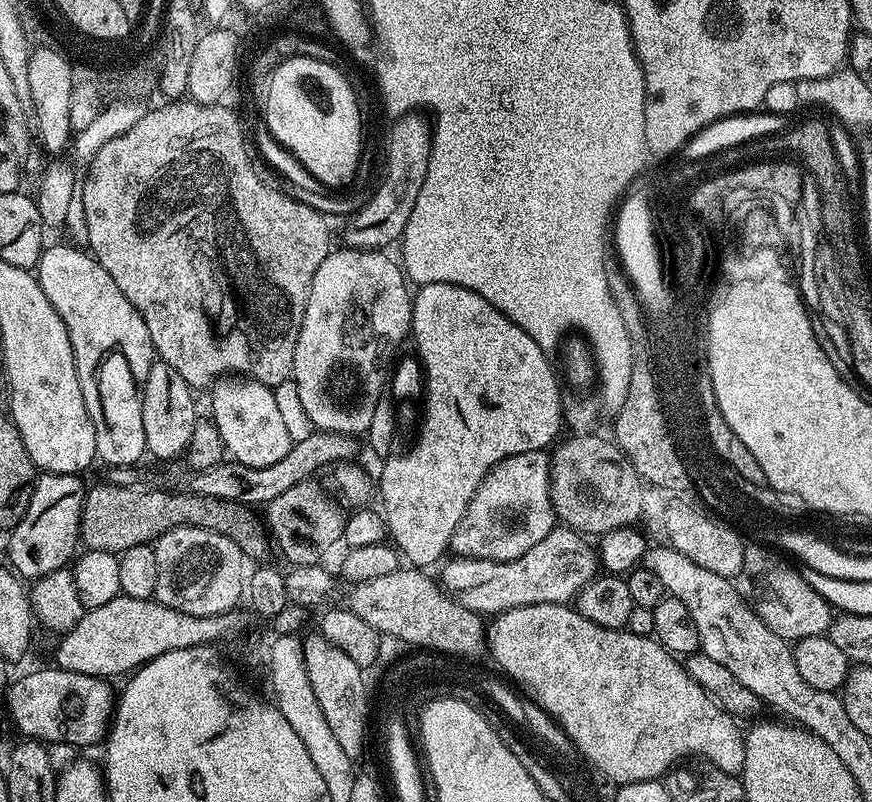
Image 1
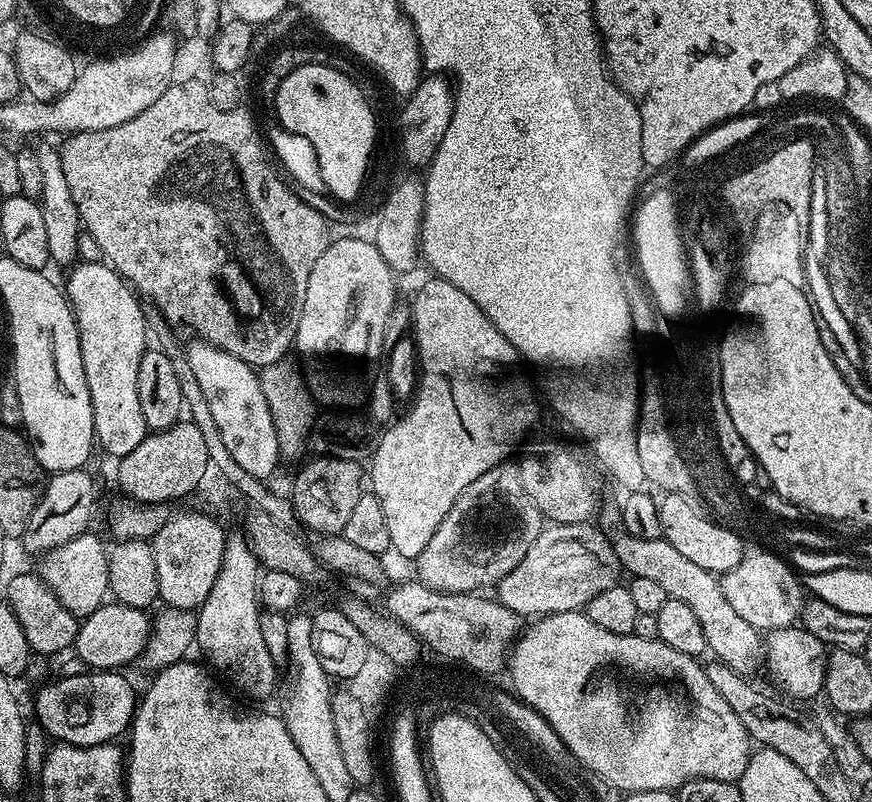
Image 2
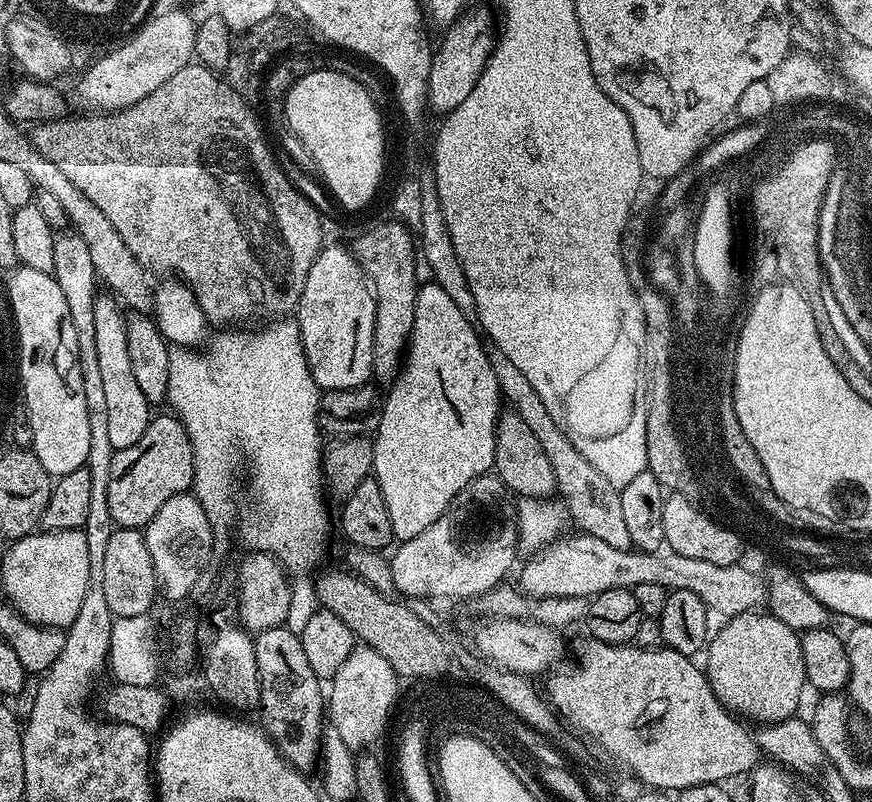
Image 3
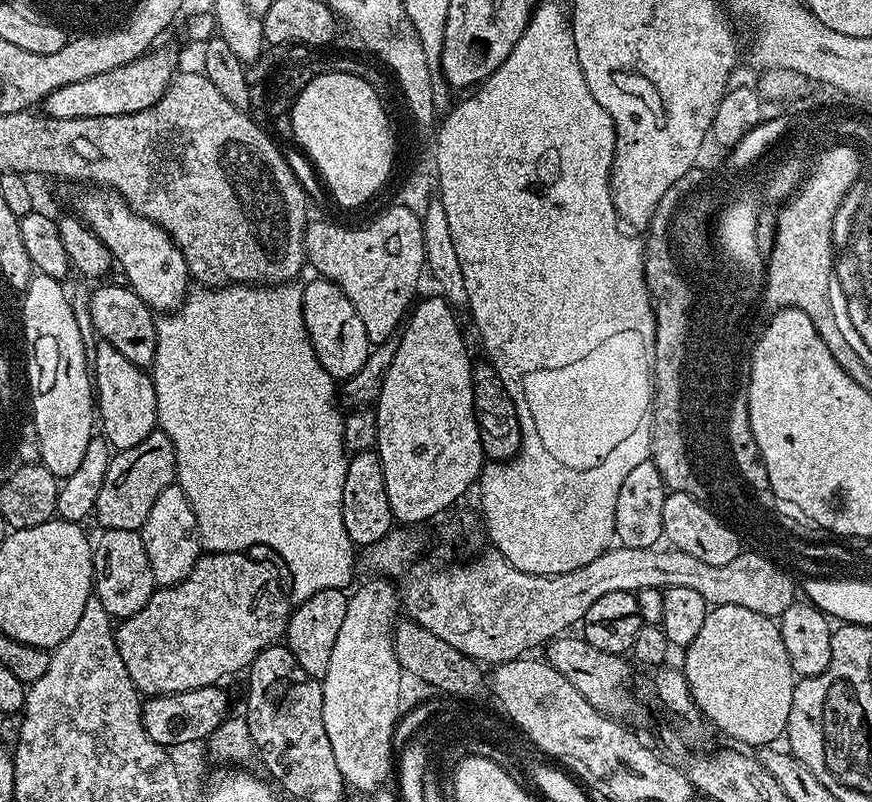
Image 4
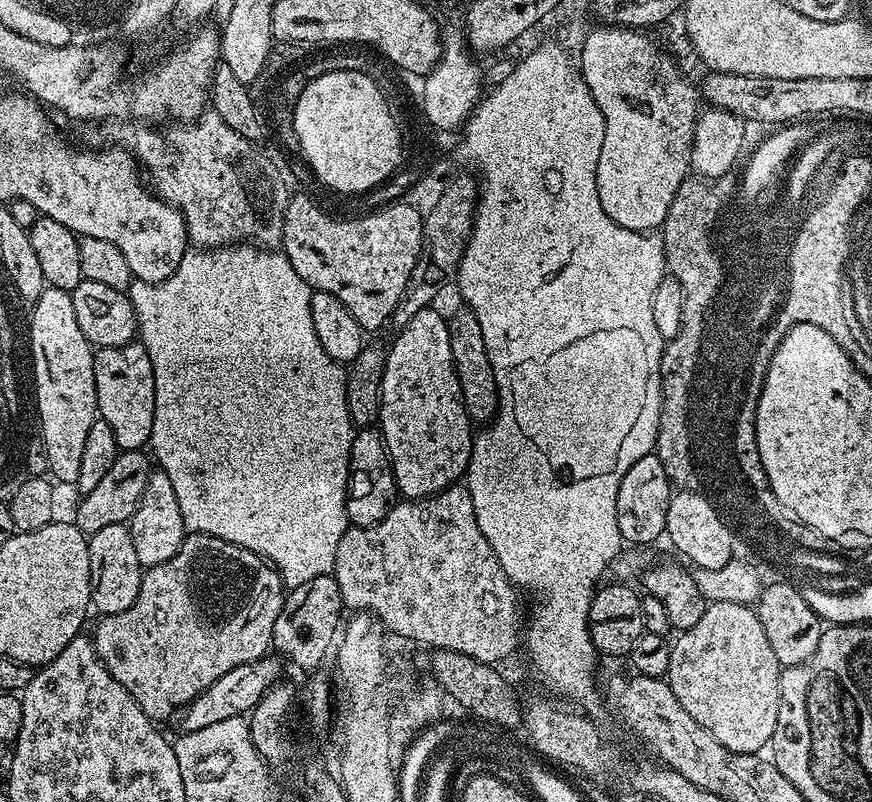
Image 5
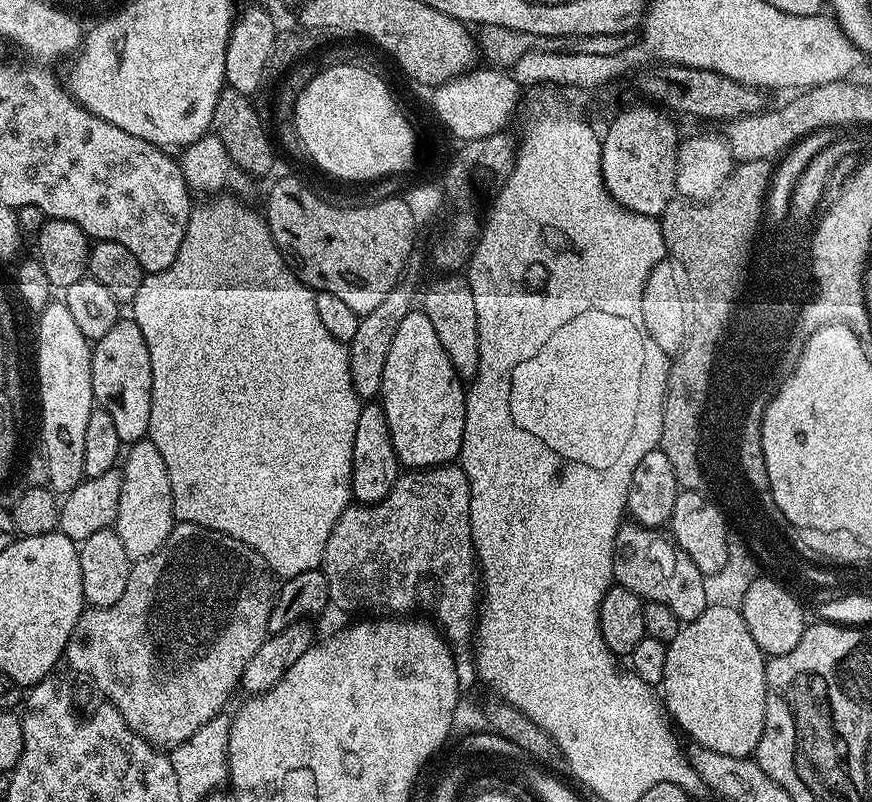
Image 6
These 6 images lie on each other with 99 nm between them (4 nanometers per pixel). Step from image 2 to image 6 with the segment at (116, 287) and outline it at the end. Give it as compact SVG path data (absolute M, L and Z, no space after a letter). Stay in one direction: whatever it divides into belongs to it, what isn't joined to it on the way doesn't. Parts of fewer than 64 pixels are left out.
M121 318L109 333L94 341L90 382L92 399L110 414L121 445L131 446L145 439L150 426L150 350L146 350L146 338L142 338L135 320Z

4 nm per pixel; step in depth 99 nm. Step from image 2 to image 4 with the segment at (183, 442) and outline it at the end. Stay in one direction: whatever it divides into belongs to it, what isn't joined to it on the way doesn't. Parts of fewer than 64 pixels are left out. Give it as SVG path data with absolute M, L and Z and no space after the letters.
M151 432L146 442L138 442L138 446L130 446L130 450L122 450L113 455L106 470L106 478L102 481L102 491L98 493L94 520L100 523L101 529L139 532L150 514L150 506L154 506L154 501L158 499L158 494L162 494L166 486L174 483L174 442L170 442L170 438L166 438L164 432Z

